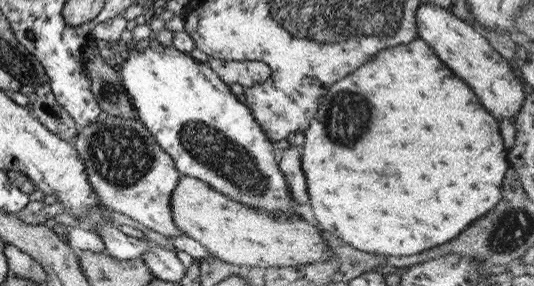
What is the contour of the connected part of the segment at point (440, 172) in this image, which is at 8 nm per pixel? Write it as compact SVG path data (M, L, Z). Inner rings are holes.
M417 36L407 44L381 50L375 58L359 66L355 72L335 82L326 92L317 113L306 128L300 148L301 172L305 175L309 205L317 224L321 225L321 230L331 233L339 240L363 252L389 257L403 256L417 254L446 243L461 234L471 222L491 211L501 198L501 182L509 164L498 123L477 100L471 88L454 76L453 72L431 50L431 47Z

